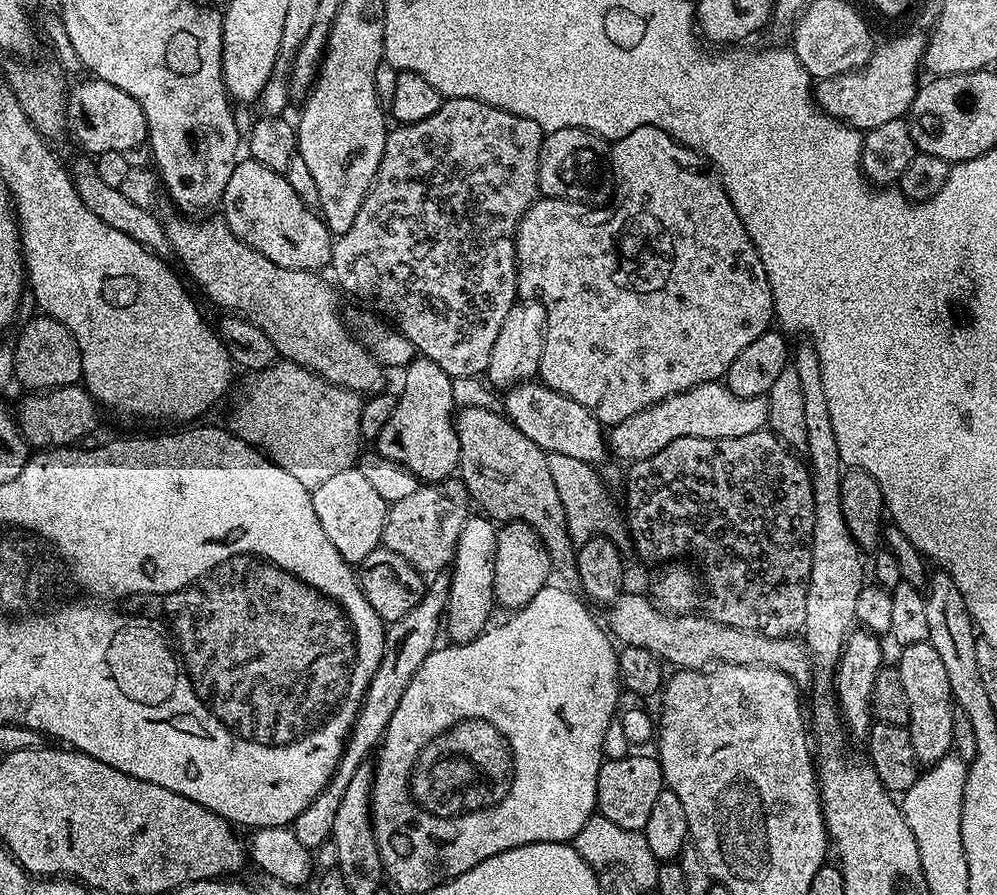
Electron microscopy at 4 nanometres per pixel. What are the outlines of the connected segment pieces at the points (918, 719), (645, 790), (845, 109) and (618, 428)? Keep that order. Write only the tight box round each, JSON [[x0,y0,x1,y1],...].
[[898,640,954,766],[596,756,664,833],[814,36,925,130],[606,382,768,462]]

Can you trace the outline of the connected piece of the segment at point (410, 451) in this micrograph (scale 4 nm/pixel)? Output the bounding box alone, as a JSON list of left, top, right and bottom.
[374,358,460,482]

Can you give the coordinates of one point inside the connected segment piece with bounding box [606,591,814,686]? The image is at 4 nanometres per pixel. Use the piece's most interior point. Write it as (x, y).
(689, 641)

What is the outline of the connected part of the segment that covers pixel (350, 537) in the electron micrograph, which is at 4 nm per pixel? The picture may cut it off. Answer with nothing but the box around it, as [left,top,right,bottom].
[311,466,390,566]

